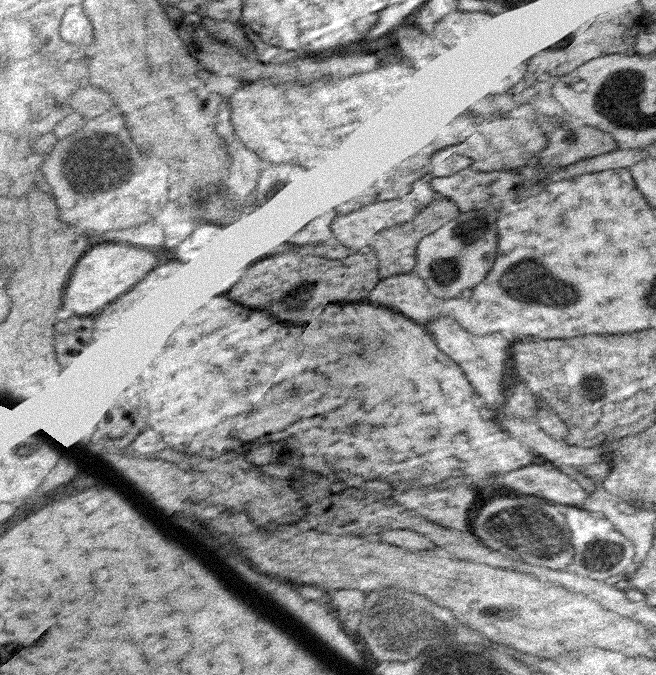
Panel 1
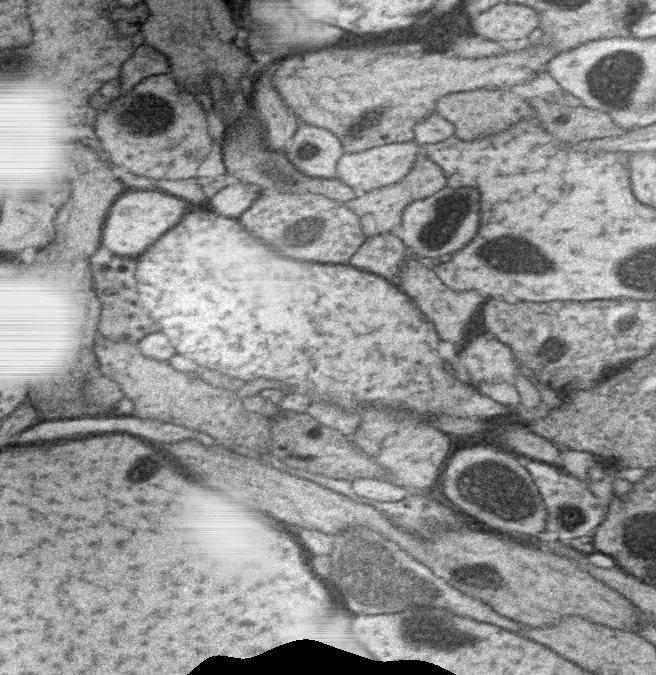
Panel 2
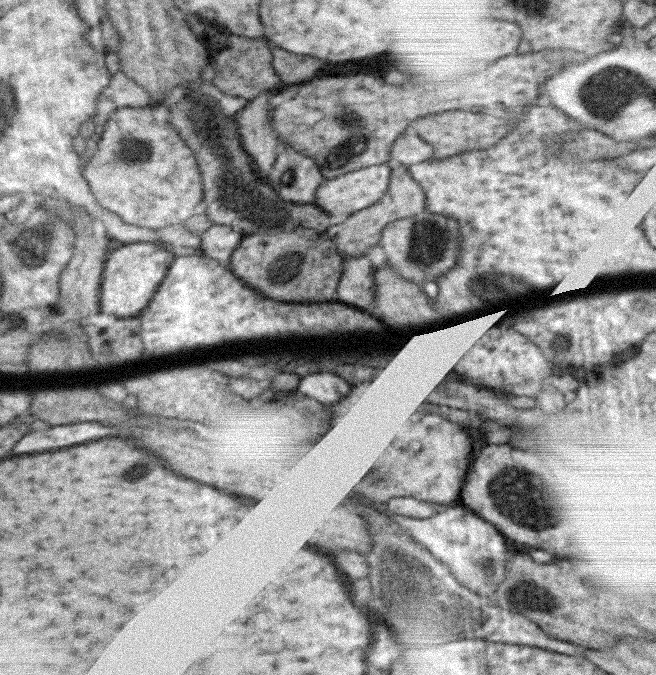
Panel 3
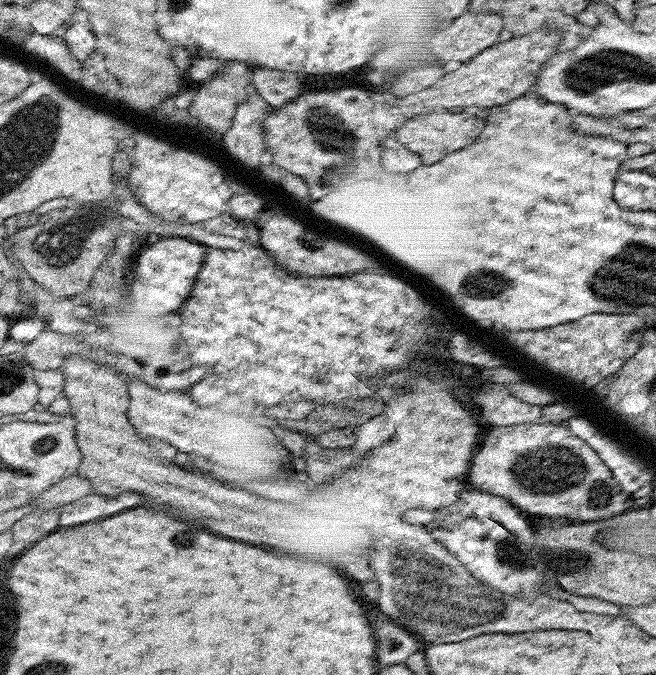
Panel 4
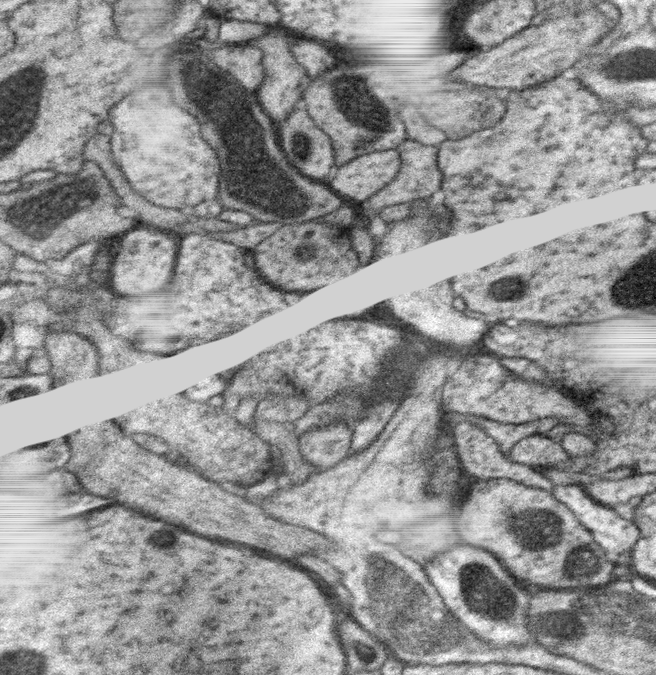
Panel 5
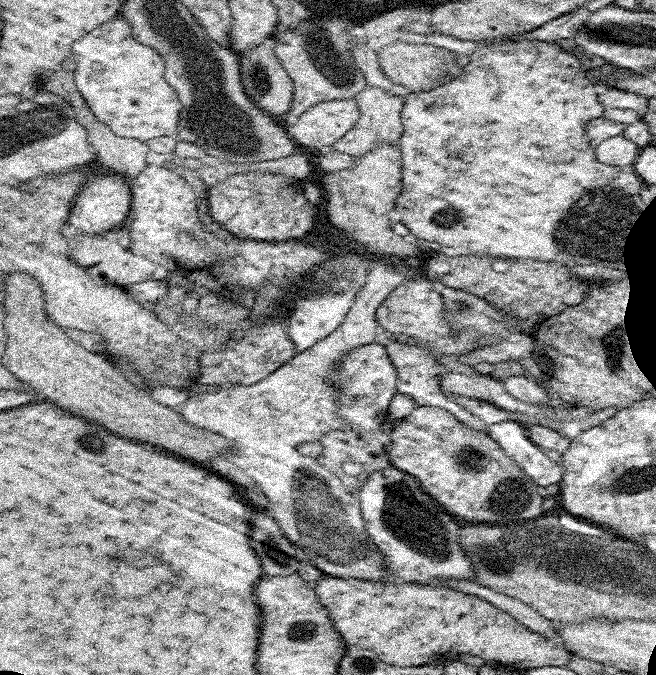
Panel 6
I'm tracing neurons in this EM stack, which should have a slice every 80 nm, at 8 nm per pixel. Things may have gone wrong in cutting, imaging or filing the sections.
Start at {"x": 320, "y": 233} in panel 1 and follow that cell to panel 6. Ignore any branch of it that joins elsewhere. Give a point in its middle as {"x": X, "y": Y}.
{"x": 267, "y": 83}

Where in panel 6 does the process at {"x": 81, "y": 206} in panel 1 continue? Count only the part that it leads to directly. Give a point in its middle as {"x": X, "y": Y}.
{"x": 125, "y": 81}

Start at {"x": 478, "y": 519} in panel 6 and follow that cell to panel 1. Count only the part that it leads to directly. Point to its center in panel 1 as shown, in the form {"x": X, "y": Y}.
{"x": 524, "y": 527}

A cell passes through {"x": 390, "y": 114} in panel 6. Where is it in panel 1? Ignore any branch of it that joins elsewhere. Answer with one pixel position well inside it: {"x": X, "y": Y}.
{"x": 396, "y": 245}

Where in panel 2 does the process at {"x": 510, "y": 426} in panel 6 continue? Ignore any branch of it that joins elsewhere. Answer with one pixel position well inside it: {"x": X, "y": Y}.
{"x": 573, "y": 512}

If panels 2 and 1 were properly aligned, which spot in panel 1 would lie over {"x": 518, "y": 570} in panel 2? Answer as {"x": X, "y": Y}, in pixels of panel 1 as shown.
{"x": 552, "y": 611}

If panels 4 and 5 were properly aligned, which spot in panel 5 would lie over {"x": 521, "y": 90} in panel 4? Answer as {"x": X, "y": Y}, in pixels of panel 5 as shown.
{"x": 545, "y": 78}

